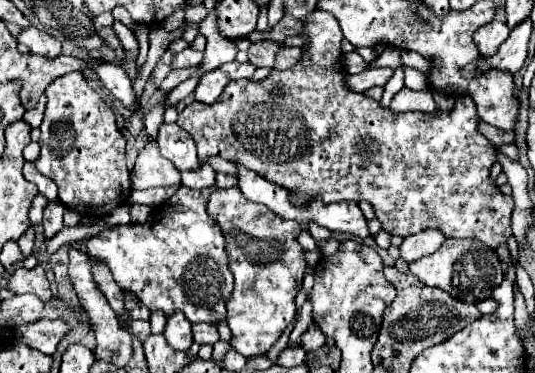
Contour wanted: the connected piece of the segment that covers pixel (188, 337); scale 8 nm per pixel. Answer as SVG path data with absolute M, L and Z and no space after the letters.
M174 313L168 317L164 337L168 345L176 351L188 351L192 345L192 323L182 317L182 313Z

